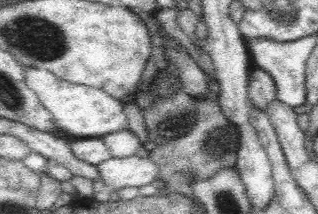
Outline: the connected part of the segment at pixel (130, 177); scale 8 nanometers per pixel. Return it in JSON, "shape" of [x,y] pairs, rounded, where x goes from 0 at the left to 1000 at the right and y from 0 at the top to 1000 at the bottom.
{"shape":[[[428,724],[346,738],[305,771],[311,836],[358,888],[387,874],[453,874],[491,850],[494,780],[465,738]]]}

